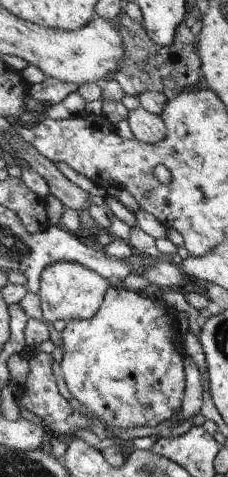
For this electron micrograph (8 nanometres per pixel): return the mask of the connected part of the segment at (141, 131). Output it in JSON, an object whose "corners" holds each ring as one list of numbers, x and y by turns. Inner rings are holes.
{"corners":[[142,106,129,111,127,120,135,137,149,144,162,141,168,130,167,121]]}

